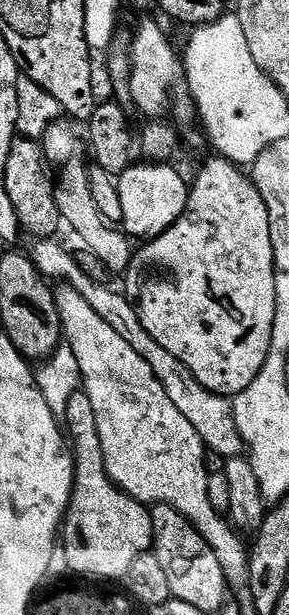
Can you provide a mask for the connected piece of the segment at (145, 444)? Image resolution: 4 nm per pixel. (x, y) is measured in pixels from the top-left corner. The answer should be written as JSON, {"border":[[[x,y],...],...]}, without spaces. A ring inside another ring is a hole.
{"border":[[[60,285],[54,291],[56,309],[60,318],[60,334],[66,346],[73,351],[81,370],[82,390],[86,397],[90,397],[90,405],[94,409],[94,421],[98,421],[98,441],[102,441],[102,457],[106,461],[106,473],[110,481],[118,489],[122,489],[130,497],[134,497],[145,505],[170,505],[170,509],[178,509],[198,533],[214,549],[218,555],[218,565],[224,570],[228,578],[229,588],[240,589],[248,586],[248,552],[249,548],[243,543],[241,536],[234,530],[231,522],[221,512],[210,505],[208,492],[208,477],[210,468],[204,460],[206,448],[202,437],[198,437],[198,429],[182,417],[182,413],[166,397],[166,389],[162,389],[162,381],[154,377],[154,369],[146,365],[146,361],[128,344],[123,337],[118,337],[88,302],[81,295],[67,285]]]}

